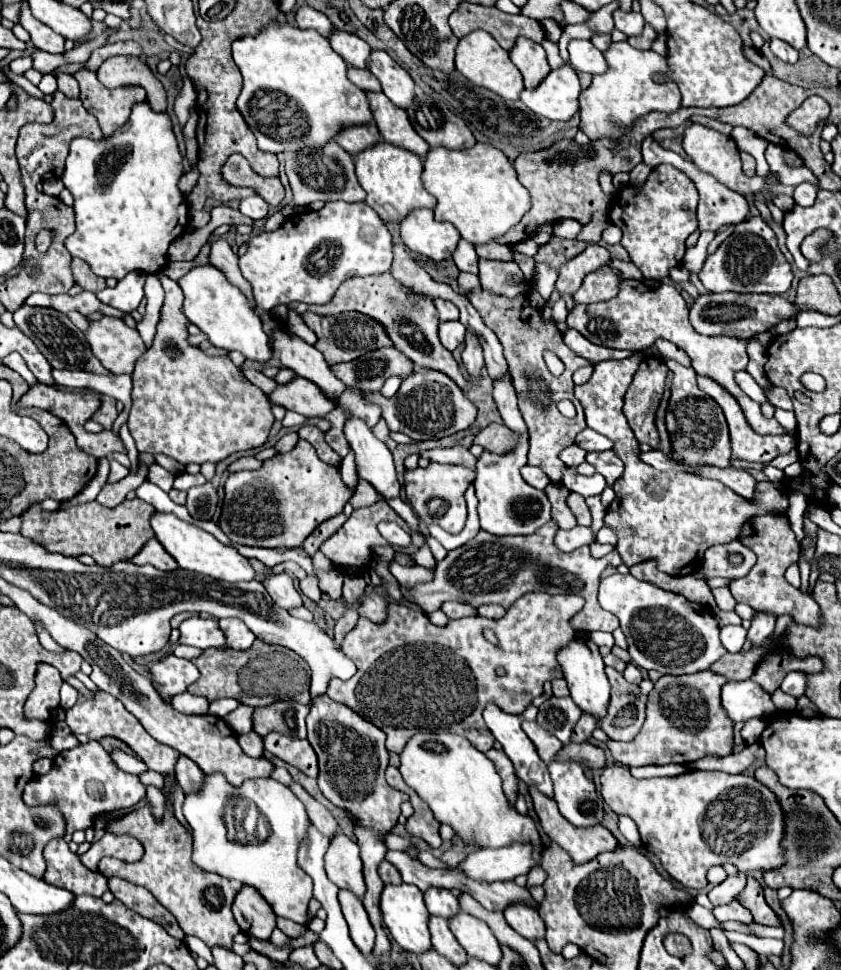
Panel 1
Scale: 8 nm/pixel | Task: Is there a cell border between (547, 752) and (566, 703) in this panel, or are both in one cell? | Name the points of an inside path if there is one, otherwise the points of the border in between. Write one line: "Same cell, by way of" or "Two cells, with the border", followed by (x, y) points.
Two cells, with the border (536, 722), (543, 729), (546, 729), (551, 735), (557, 737), (557, 739), (559, 739), (559, 741), (561, 741), (561, 743), (563, 743), (564, 746)

